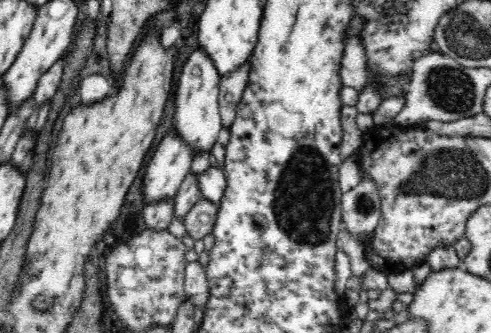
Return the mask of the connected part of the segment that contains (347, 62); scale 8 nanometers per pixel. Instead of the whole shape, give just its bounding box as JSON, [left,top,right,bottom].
[339,35,367,91]

